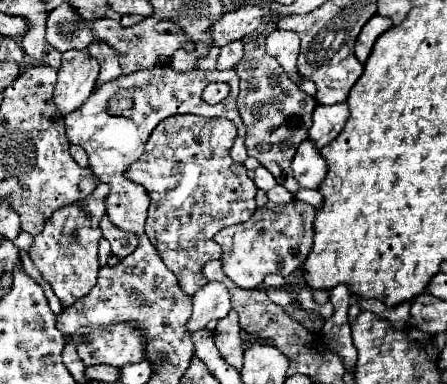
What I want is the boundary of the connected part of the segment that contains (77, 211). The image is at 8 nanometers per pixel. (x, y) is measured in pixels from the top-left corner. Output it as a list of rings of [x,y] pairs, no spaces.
[[[99,184],[85,200],[59,208],[45,224],[43,232],[33,238],[33,244],[29,248],[33,264],[51,284],[53,292],[57,294],[63,306],[71,306],[75,300],[87,296],[89,290],[95,286],[99,272],[99,258],[97,258],[97,242],[101,238],[99,220],[105,214],[105,198],[101,198],[103,194],[109,194],[107,184]]]

